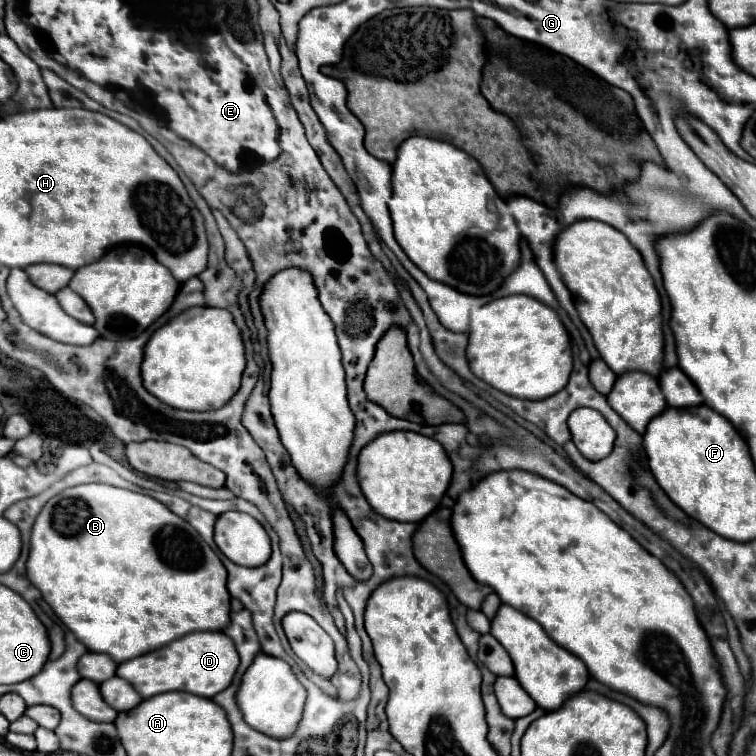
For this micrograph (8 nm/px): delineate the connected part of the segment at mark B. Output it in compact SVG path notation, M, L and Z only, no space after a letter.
M89 483L89 485L77 485L71 489L65 489L63 493L49 499L43 507L43 511L37 515L33 529L31 529L31 541L29 541L29 557L27 557L27 579L41 591L43 601L55 611L55 615L63 621L63 625L89 649L97 653L109 655L115 663L129 661L141 653L149 653L157 647L163 647L171 643L173 639L185 637L193 631L223 631L225 623L229 623L229 593L227 593L227 571L217 557L217 553L201 539L201 535L181 517L171 513L163 503L155 501L149 495L119 489L113 485L103 483Z

